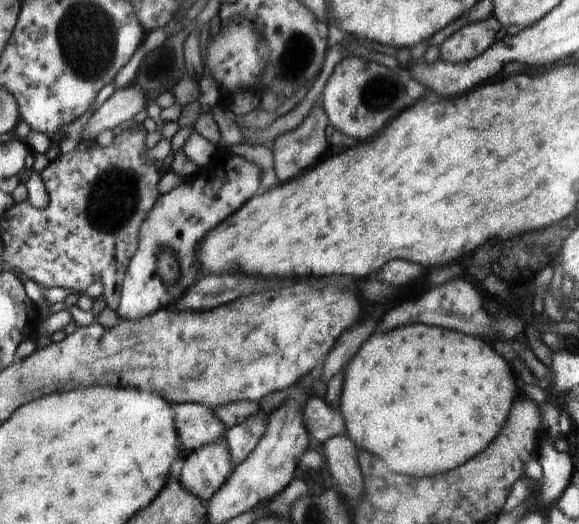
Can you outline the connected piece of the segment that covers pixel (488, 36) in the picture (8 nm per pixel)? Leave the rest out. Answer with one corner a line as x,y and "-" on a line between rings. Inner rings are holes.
495,16
463,26
440,45
439,59
445,63
463,63
479,57
493,45
500,26

